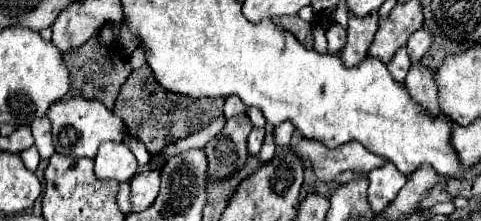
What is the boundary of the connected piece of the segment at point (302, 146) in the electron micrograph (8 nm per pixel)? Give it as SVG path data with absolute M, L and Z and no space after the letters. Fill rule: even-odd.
M300 136L294 140L294 150L300 158L310 160L314 174L322 182L332 182L344 170L362 170L370 172L376 166L382 166L386 160L366 150L360 142L348 142L338 148L326 148L322 142Z

